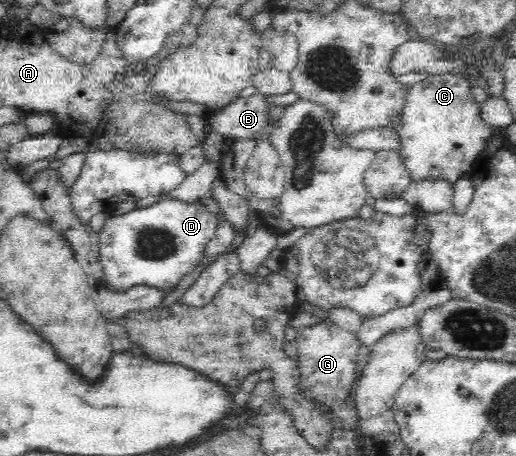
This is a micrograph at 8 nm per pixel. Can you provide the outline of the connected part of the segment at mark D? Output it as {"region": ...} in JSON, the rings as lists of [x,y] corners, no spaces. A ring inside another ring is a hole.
{"region":[[[175,199],[161,200],[157,204],[134,209],[123,215],[111,215],[98,232],[100,239],[99,261],[107,273],[111,290],[123,292],[131,287],[147,285],[165,289],[167,292],[173,291],[183,276],[194,270],[195,266],[201,262],[203,250],[215,236],[217,228],[219,228],[219,220],[205,204],[185,203]]]}

